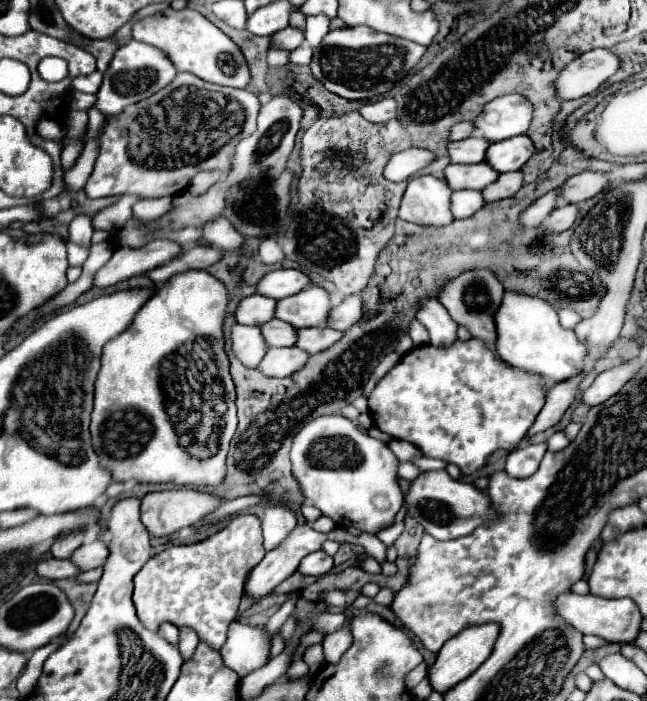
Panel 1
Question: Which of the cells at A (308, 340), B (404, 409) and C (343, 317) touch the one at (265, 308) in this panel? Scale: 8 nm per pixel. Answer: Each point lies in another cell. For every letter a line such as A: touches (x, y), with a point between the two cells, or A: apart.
A: apart
B: apart
C: apart

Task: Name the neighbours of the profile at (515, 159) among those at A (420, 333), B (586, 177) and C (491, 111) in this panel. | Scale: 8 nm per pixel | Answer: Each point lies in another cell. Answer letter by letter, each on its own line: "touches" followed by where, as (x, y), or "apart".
A: apart
B: apart
C: touches (508, 138)

